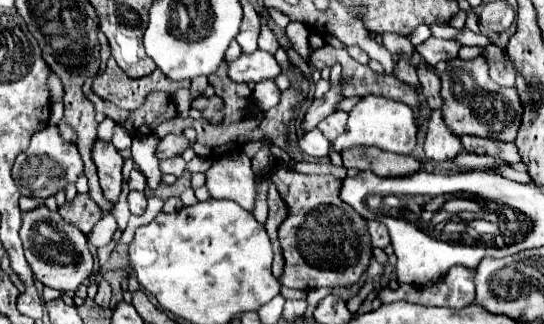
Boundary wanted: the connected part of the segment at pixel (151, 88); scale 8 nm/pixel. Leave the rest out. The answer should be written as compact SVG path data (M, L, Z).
M110 58L106 70L94 78L92 90L100 98L114 102L118 108L134 110L134 108L144 104L144 100L150 92L164 91L169 95L173 95L180 88L190 88L190 86L191 81L172 81L158 68L150 76L130 78L130 76L124 74L124 70L120 70L116 60Z

